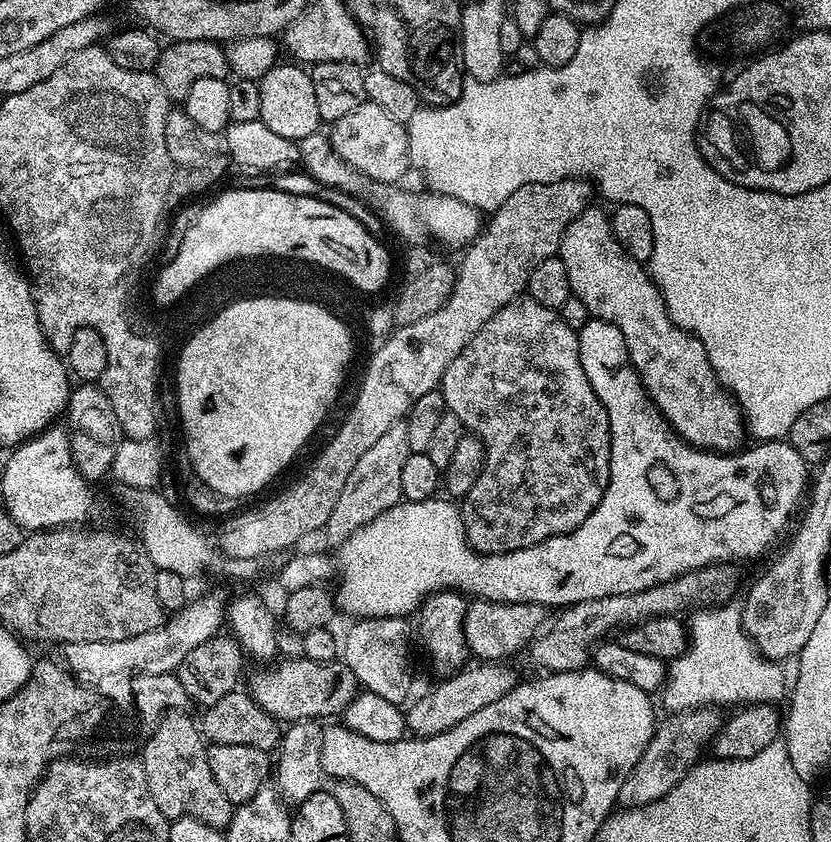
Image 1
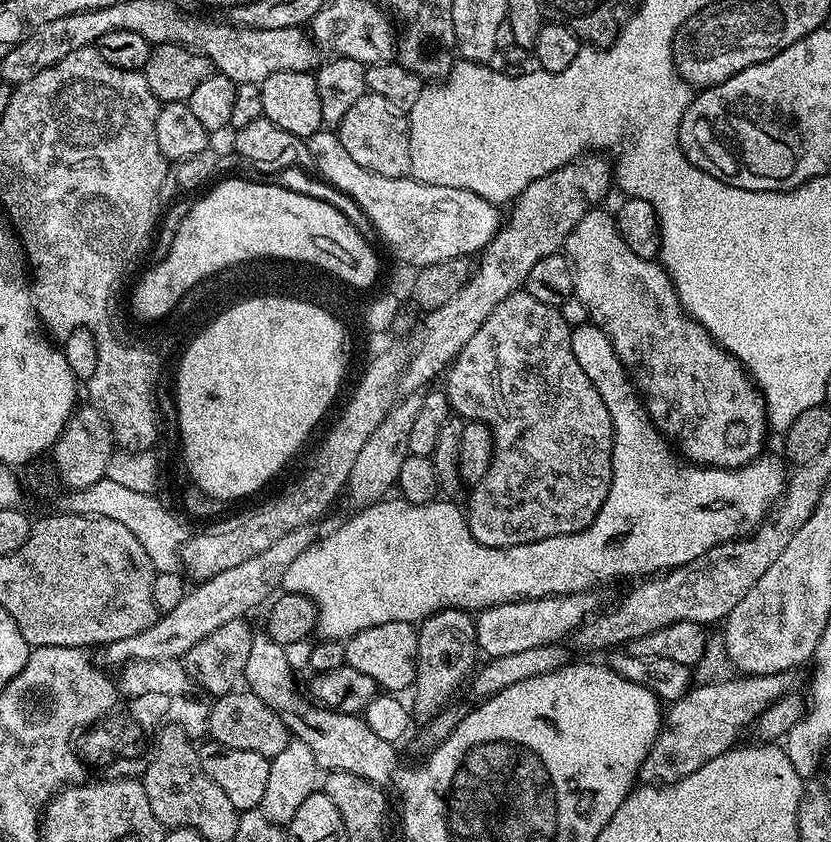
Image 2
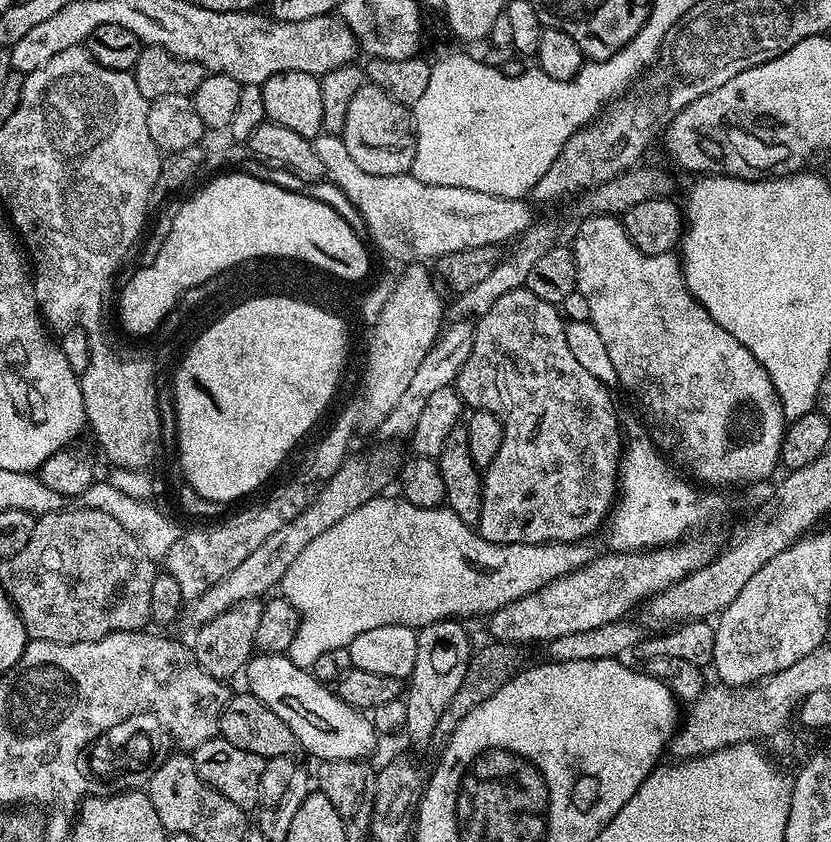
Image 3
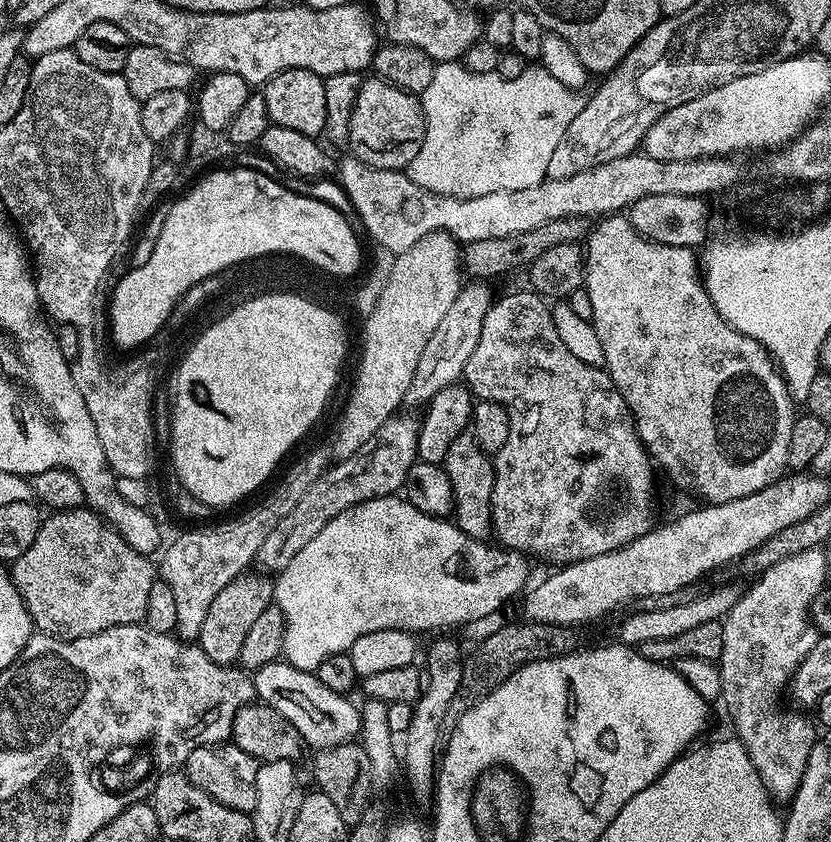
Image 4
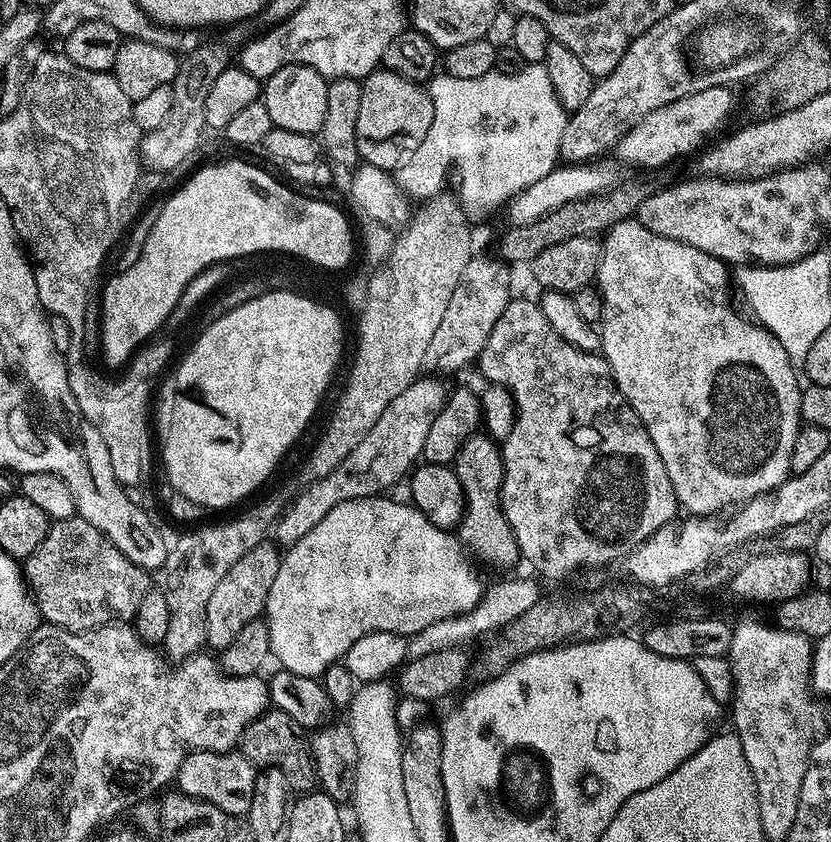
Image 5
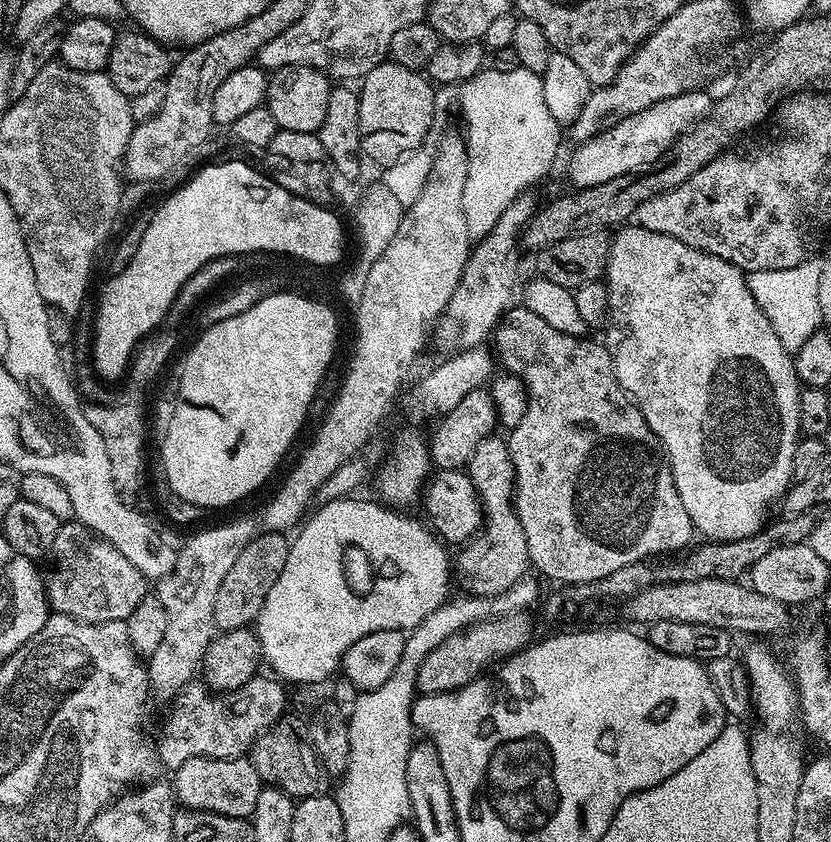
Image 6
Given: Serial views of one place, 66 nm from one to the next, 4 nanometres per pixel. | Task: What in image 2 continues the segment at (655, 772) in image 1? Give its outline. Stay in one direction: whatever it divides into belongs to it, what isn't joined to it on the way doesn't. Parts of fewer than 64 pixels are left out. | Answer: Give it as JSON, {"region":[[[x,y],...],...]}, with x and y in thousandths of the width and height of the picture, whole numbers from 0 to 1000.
{"region":[[[925,798],[923,800],[895,800],[890,808],[866,808],[863,812],[842,812],[829,817],[821,830],[810,831],[803,837],[801,844],[797,850],[794,871],[789,874],[785,888],[777,895],[768,918],[769,925],[776,932],[789,933],[816,929],[826,924],[826,919],[835,919],[850,905],[864,900],[870,893],[887,887],[890,873],[895,868],[904,866],[923,840],[927,840],[935,830],[951,822],[947,802],[937,798]]]}

